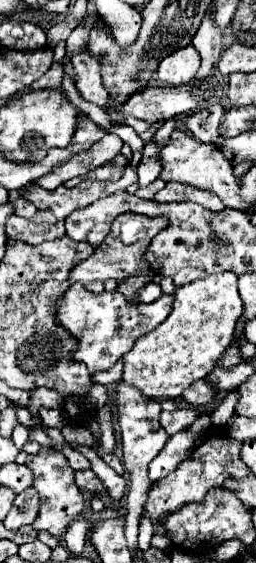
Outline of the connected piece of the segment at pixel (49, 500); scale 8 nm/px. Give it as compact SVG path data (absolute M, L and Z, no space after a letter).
M43 447L37 454L27 456L25 466L33 470L33 474L35 474L33 486L41 496L41 510L39 510L37 520L33 522L33 528L37 532L47 530L55 538L63 538L65 530L71 526L71 522L77 520L77 516L81 514L81 510L85 506L83 494L73 482L73 470L71 470L68 460L63 454L55 452L52 448Z

